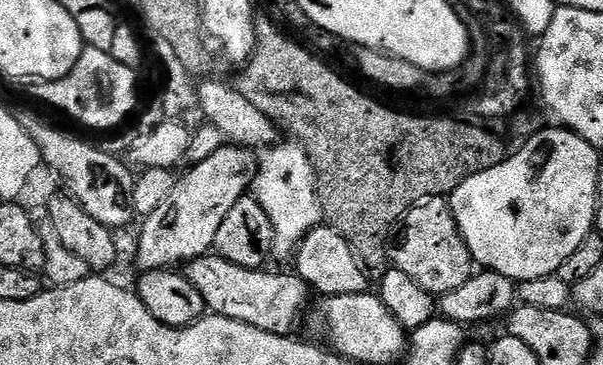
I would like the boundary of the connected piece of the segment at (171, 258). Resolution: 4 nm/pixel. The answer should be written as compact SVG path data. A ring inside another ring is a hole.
M222 145L207 161L192 164L185 176L173 184L167 201L159 204L155 213L144 216L141 236L137 239L138 272L177 269L213 251L215 233L223 225L223 217L235 209L237 202L251 187L250 172L245 172L242 152L233 145Z

